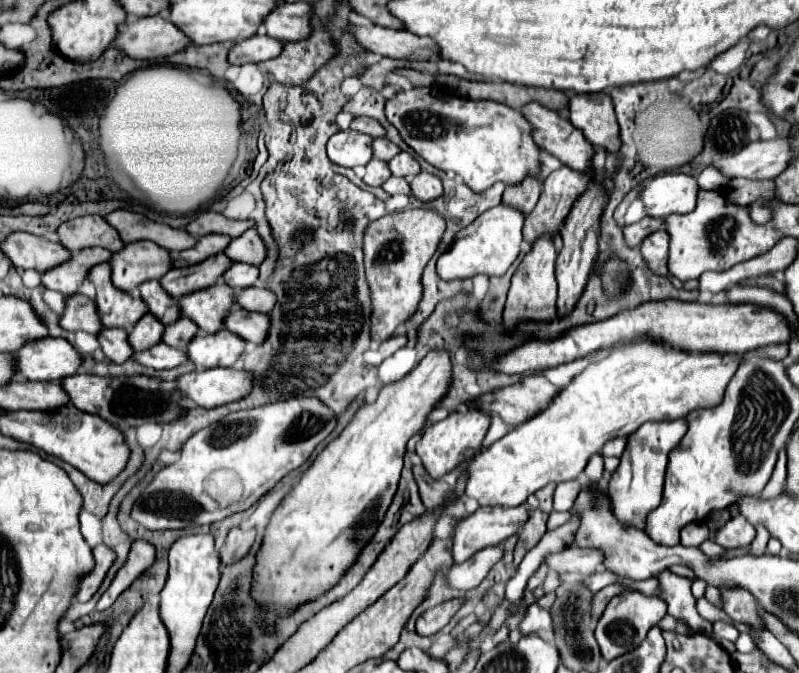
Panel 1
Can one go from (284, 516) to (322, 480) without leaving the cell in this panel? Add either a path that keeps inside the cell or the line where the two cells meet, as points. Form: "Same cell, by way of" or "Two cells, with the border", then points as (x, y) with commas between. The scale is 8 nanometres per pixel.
Same cell, by way of (302, 502)

